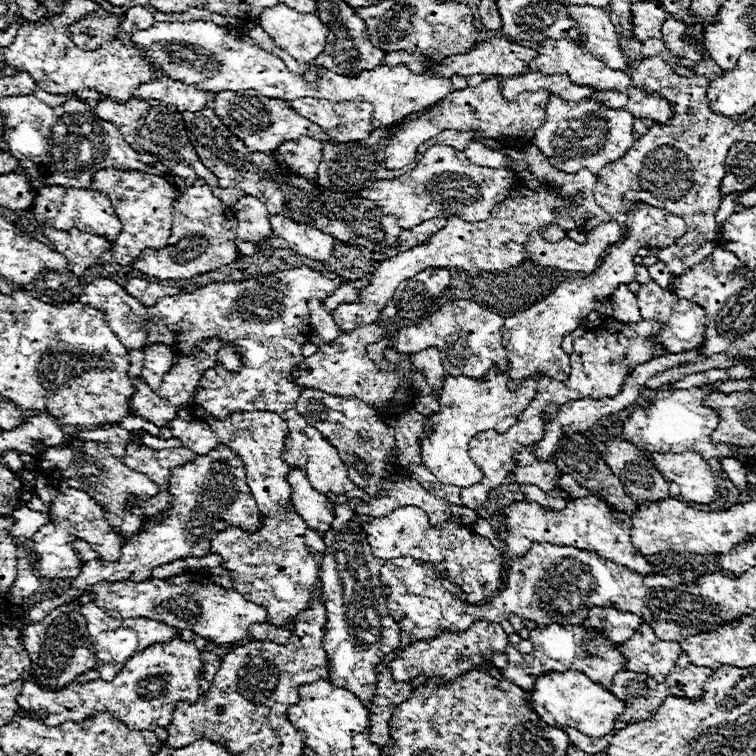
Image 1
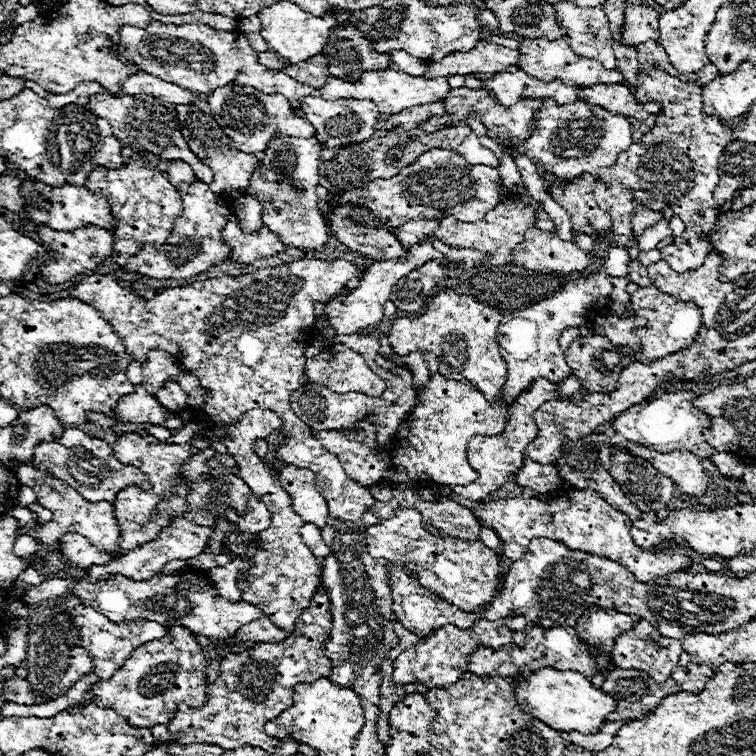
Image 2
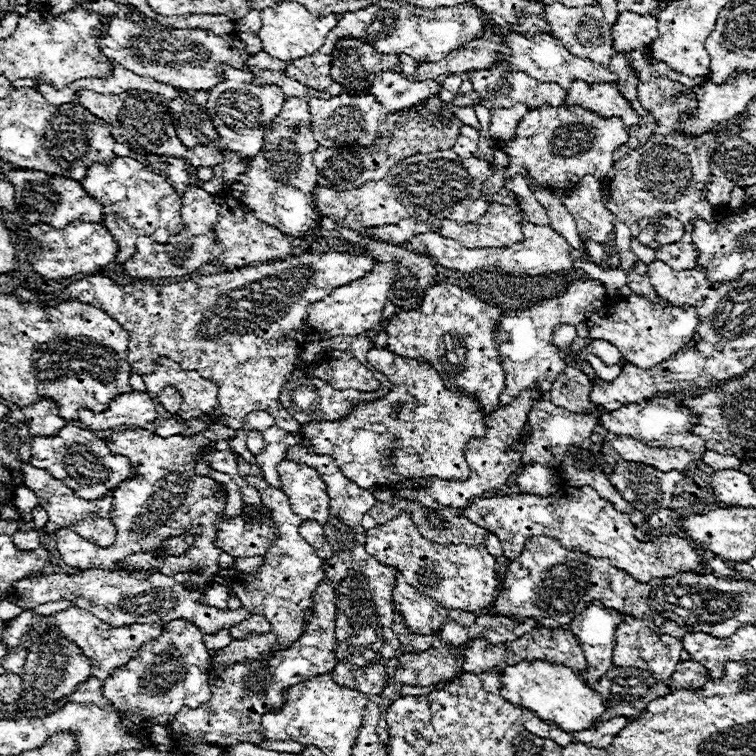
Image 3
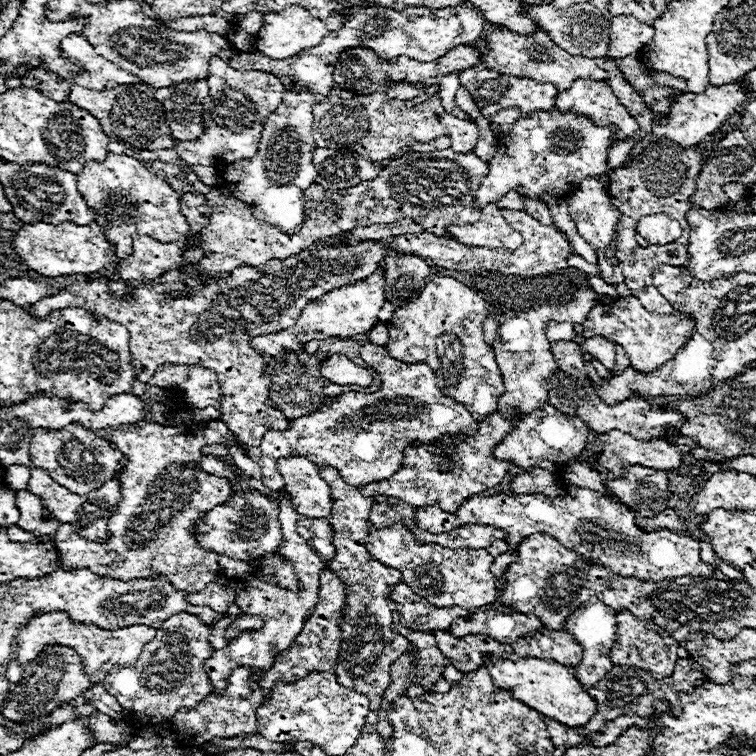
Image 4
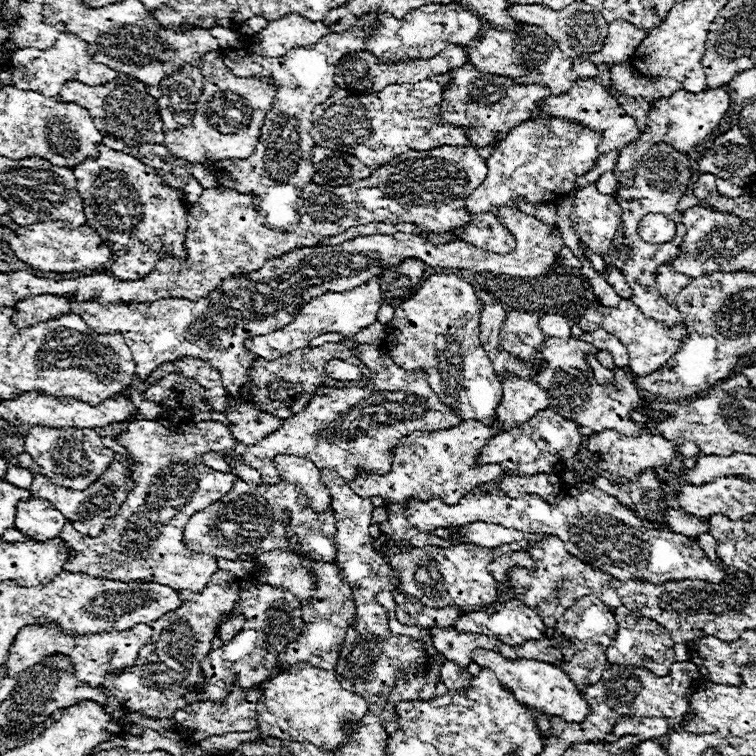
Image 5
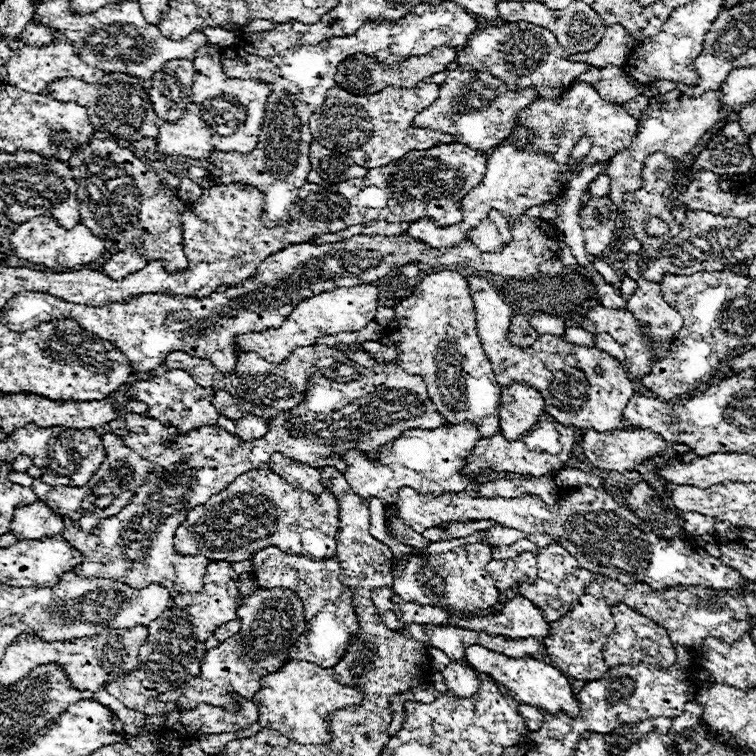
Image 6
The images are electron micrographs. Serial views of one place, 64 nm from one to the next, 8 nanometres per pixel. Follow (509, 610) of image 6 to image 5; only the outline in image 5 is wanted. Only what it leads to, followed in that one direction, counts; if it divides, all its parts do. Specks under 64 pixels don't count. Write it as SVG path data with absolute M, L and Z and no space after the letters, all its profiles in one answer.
M508 600L498 612L470 612L460 616L454 630L494 636L504 644L522 644L522 640L542 636L548 628L532 608L526 608L518 600Z

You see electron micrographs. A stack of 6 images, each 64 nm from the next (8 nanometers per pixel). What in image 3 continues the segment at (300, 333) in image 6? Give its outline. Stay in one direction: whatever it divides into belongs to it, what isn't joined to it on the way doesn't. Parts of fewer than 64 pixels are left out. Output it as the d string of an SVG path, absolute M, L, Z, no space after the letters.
M378 262L374 264L374 268L360 280L354 280L348 286L342 286L338 290L334 290L326 300L312 304L310 312L308 312L308 322L306 322L306 334L298 334L292 332L292 338L298 338L300 344L304 342L312 342L312 340L328 340L332 336L358 336L374 326L380 324L382 320L382 308L388 302L388 290L394 282L394 278L398 276L400 266L394 262Z

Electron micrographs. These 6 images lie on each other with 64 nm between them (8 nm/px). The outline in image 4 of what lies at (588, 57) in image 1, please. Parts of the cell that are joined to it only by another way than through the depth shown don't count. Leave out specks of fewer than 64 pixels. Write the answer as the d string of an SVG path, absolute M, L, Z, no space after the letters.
M504 28L492 30L492 32L486 32L476 44L482 44L482 48L486 48L486 64L484 66L488 70L496 70L496 72L510 74L510 76L526 76L526 78L534 78L538 82L550 82L560 92L570 88L570 84L576 78L596 80L596 82L608 80L608 72L598 68L594 60L584 58L584 56L570 56L542 30L534 32L532 36L516 34L516 32L510 32Z

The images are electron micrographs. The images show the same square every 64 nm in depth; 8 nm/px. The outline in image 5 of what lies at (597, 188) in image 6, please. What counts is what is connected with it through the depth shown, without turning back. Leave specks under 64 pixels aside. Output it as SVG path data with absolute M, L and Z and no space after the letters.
M604 172L604 174L598 178L596 188L598 188L602 194L612 194L612 192L614 192L614 188L616 188L614 172Z

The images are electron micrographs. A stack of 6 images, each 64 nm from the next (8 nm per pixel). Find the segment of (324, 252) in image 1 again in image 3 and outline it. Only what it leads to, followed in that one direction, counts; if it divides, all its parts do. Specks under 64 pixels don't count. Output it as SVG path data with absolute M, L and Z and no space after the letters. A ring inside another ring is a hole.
M288 98L284 104L282 114L278 114L274 118L274 124L270 128L270 132L266 132L266 140L262 150L258 152L258 156L252 158L250 162L250 172L246 172L246 176L242 176L242 180L238 184L234 184L232 192L238 194L238 200L244 202L248 208L252 208L258 220L278 228L284 236L292 236L292 238L304 238L308 230L318 228L318 210L312 198L312 190L318 184L318 170L314 166L314 152L318 148L318 142L312 136L310 130L310 114L308 114L308 98ZM292 126L298 126L300 132L296 134L292 130Z

